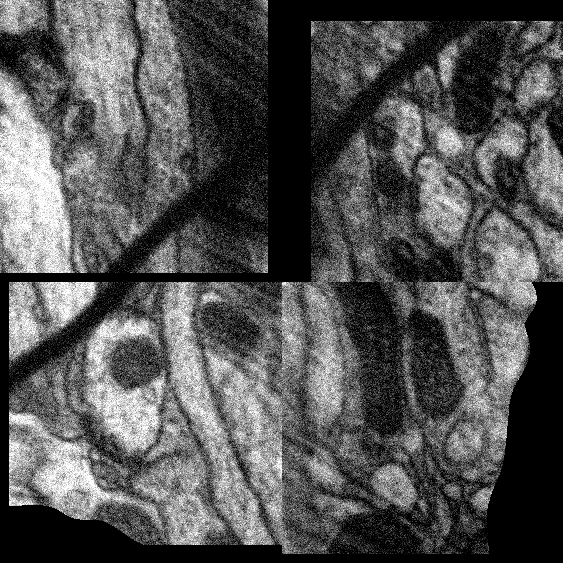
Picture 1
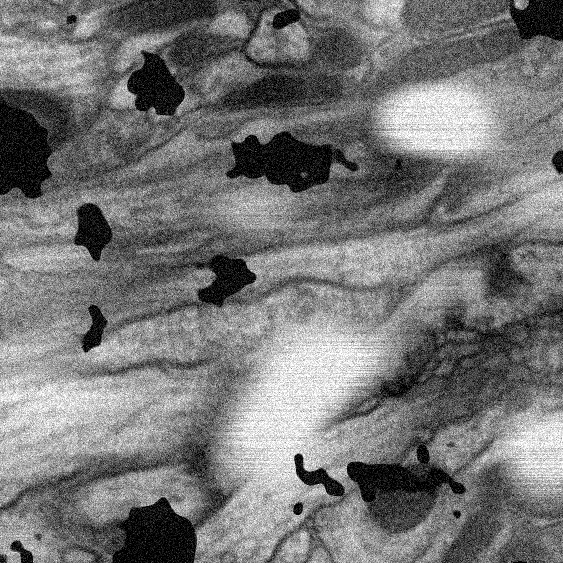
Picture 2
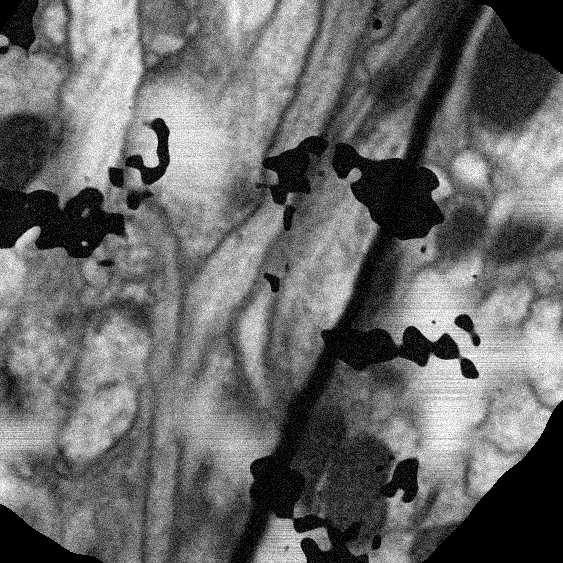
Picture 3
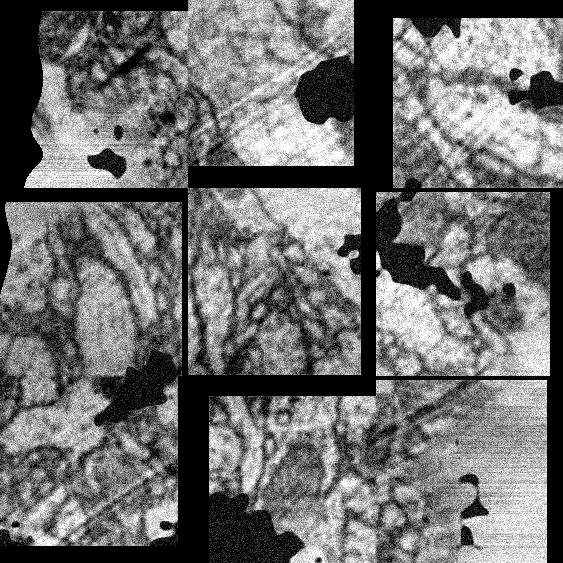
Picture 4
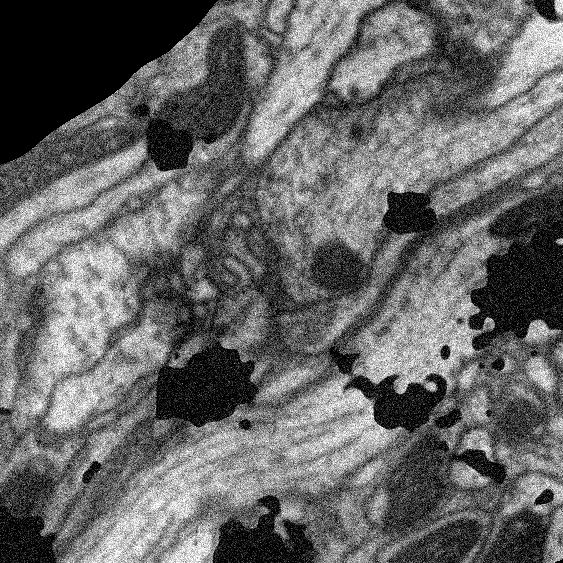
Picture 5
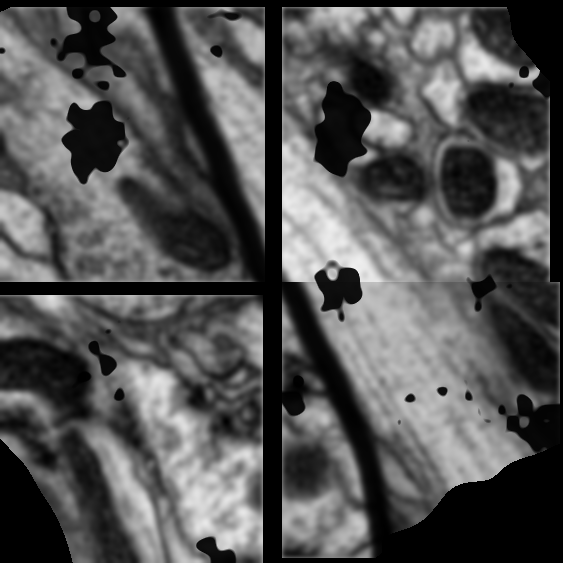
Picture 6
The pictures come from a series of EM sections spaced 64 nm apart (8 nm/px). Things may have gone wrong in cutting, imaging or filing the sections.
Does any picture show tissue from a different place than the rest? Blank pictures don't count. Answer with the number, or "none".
4

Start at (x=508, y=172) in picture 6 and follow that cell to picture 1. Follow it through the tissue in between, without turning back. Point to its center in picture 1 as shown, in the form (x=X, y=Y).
(x=508, y=257)

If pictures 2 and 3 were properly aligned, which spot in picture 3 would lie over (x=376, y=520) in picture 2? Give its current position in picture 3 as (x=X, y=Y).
(x=13, y=115)

